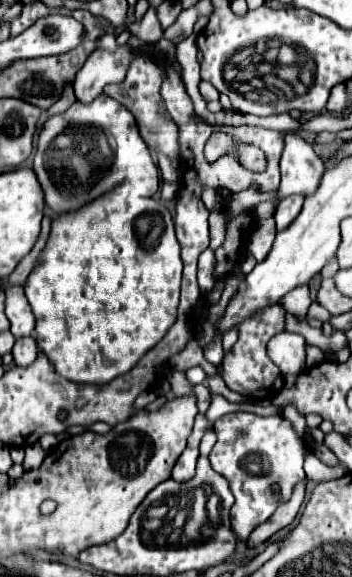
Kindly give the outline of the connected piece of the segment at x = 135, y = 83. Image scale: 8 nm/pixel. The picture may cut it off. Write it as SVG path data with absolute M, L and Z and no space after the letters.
M139 57L131 63L125 81L119 85L107 85L105 95L117 99L121 105L131 109L131 113L135 115L135 119L139 123L141 135L143 135L143 139L151 151L163 151L165 155L177 159L179 157L177 125L173 123L173 119L169 119L169 115L159 117L159 113L157 113L157 105L161 101L159 87L161 87L161 63L155 57Z

